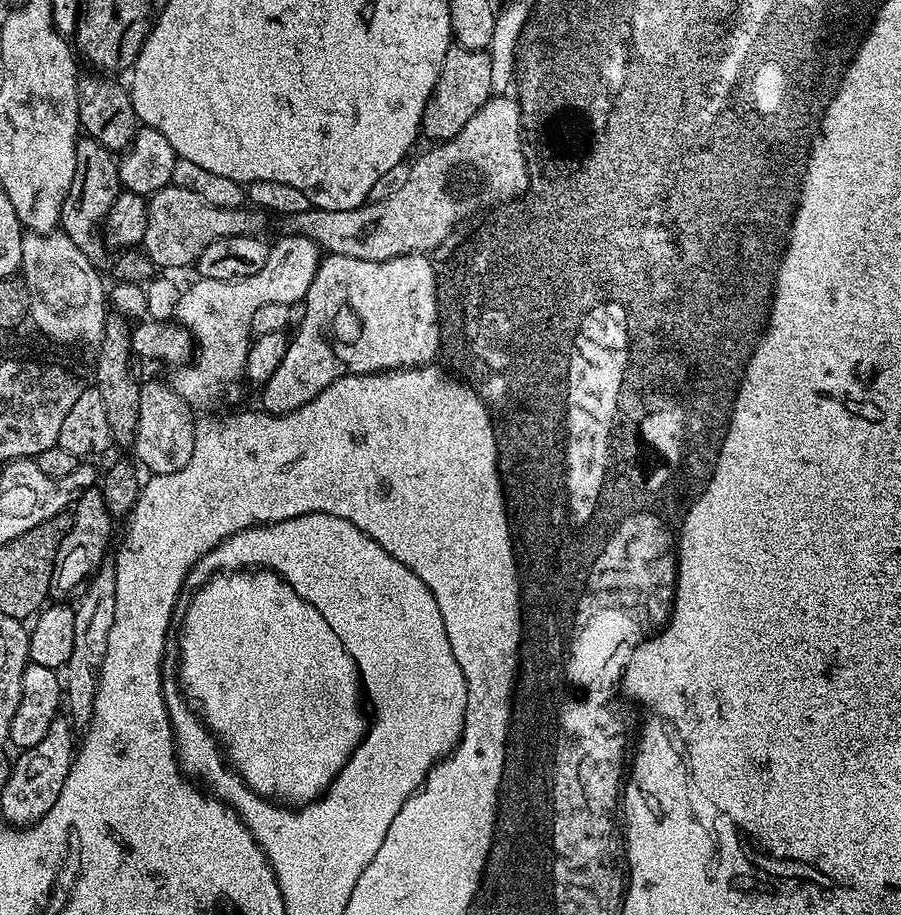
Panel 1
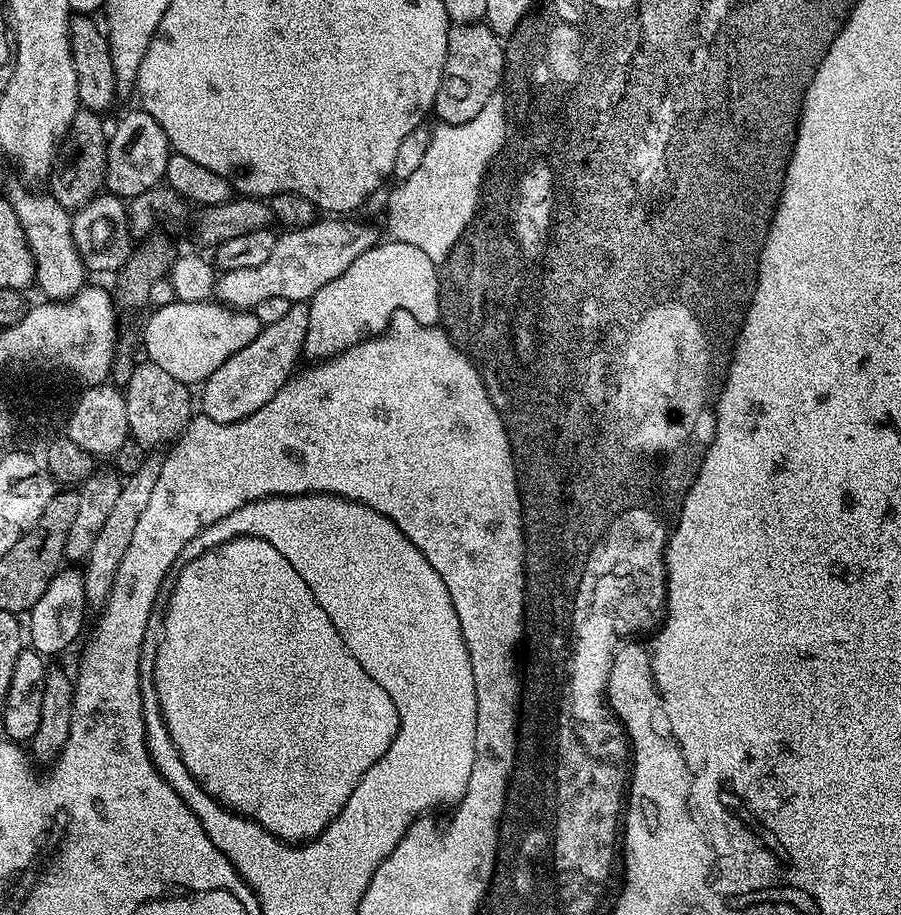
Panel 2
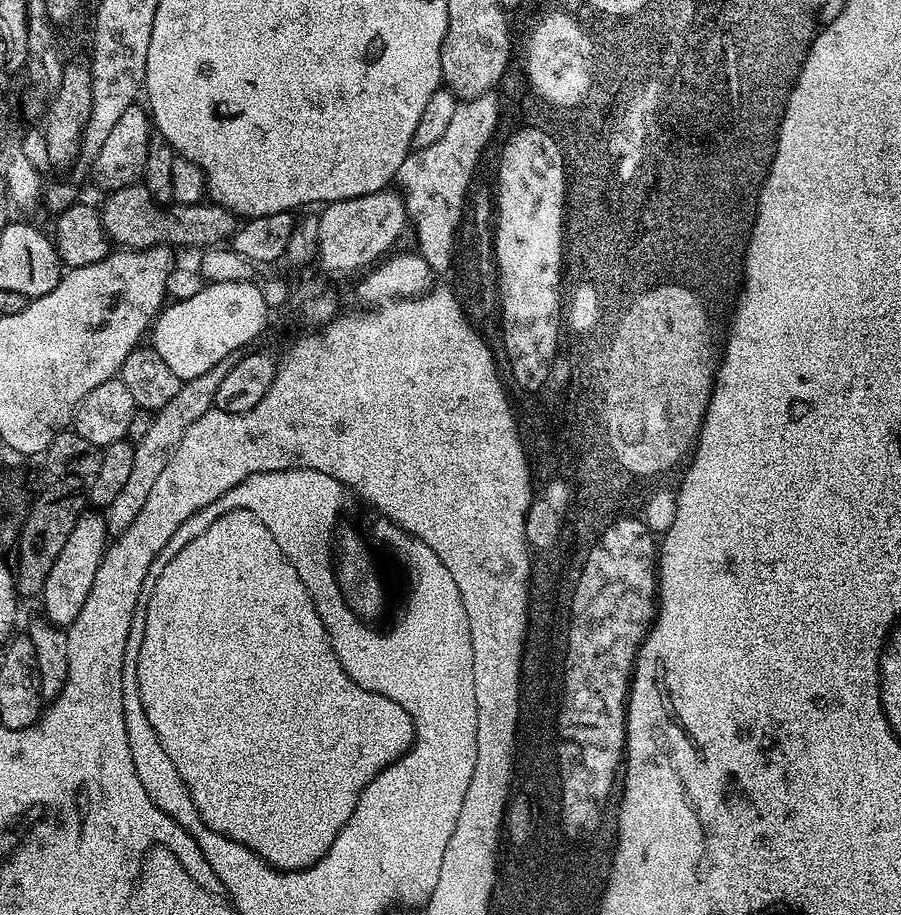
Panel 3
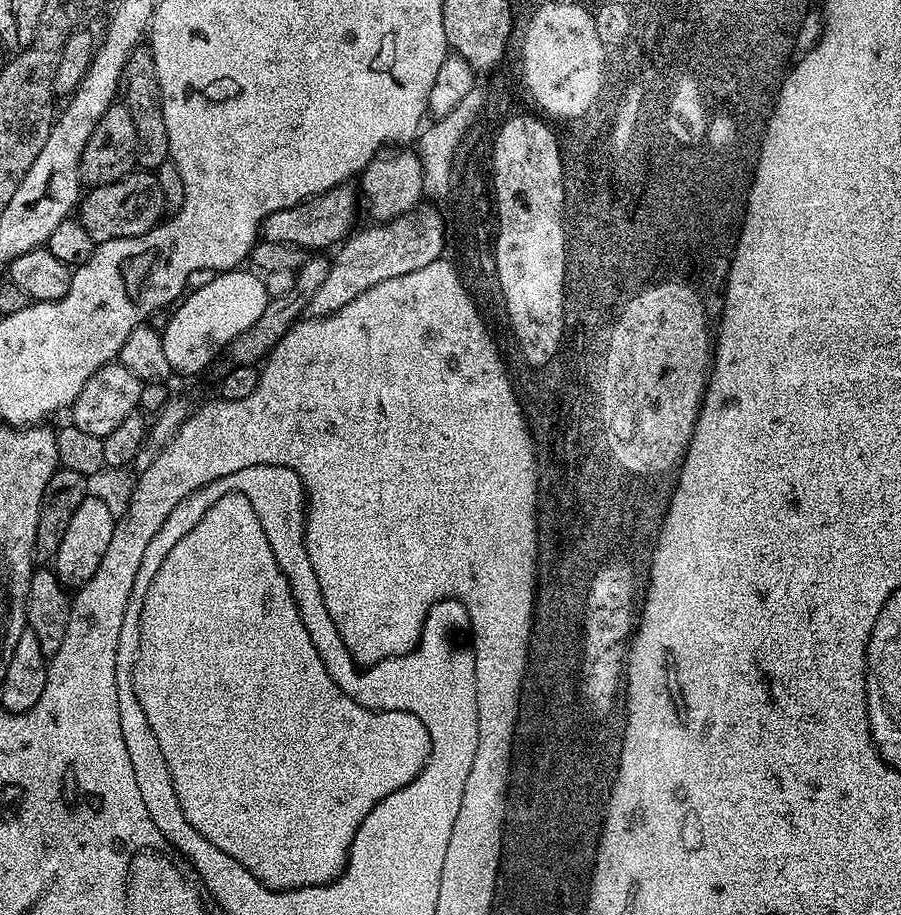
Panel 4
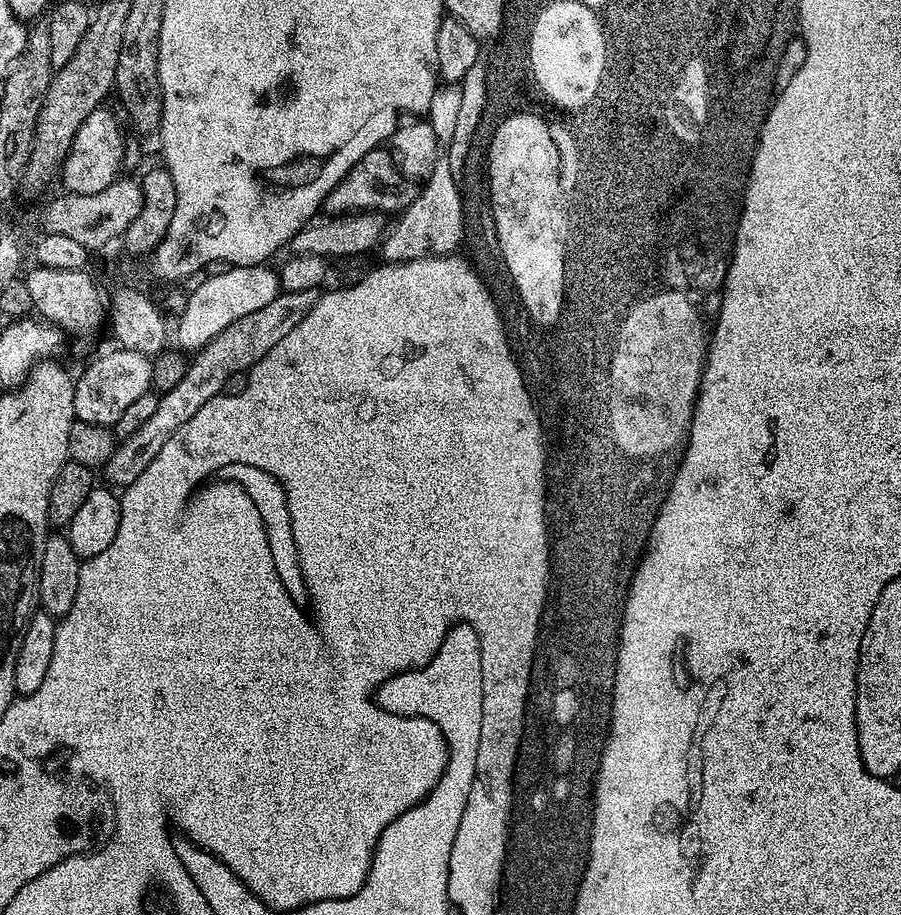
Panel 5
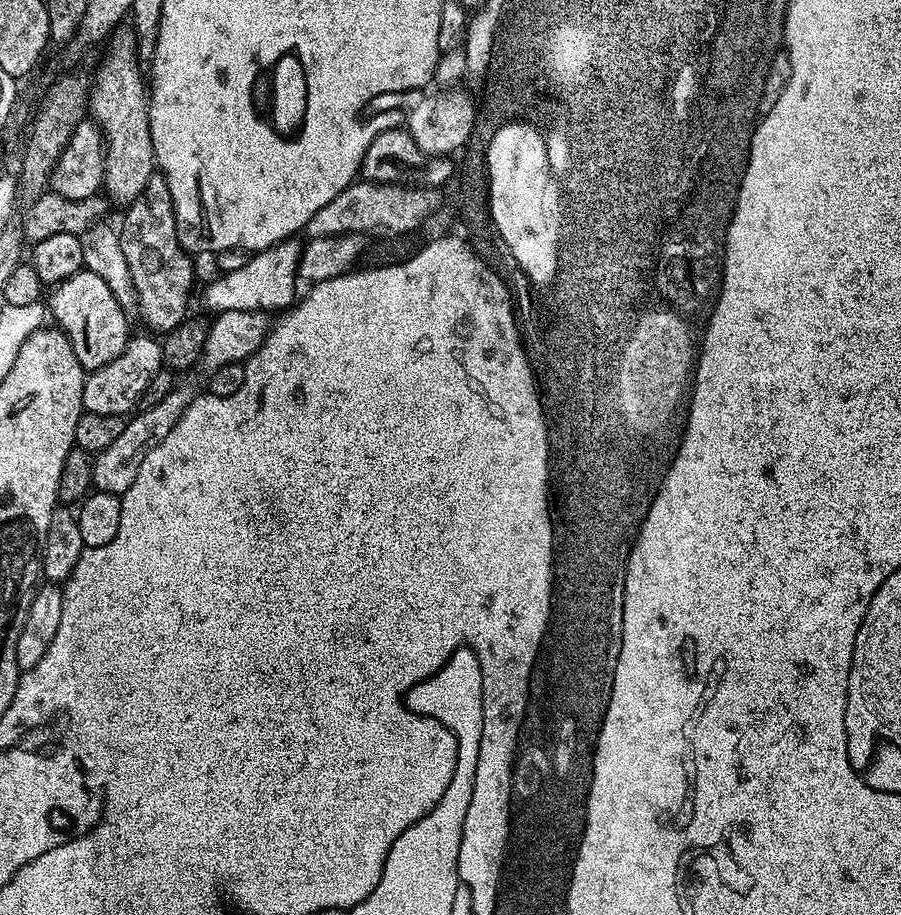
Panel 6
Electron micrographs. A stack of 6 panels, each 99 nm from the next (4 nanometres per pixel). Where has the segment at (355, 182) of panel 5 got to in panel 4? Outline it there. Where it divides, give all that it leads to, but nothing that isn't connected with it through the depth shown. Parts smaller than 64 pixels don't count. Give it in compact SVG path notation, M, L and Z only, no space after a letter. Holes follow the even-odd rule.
M345 182L338 187L332 188L329 192L321 192L319 196L312 196L300 204L290 206L286 210L278 210L267 216L260 227L260 236L270 243L289 244L296 248L305 250L328 250L331 244L339 245L341 242L352 236L356 224L356 200L358 204L358 192L351 183Z

